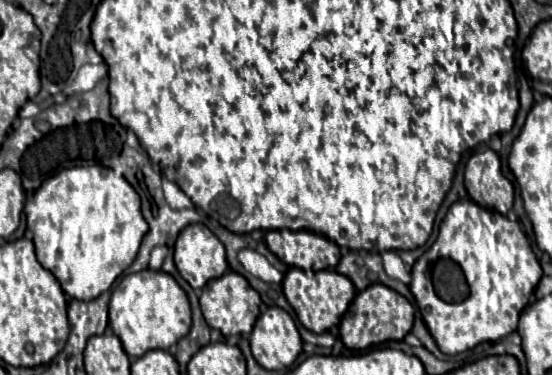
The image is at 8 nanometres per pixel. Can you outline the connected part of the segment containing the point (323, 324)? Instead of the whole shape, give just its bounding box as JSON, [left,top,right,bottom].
[282,268,356,334]

